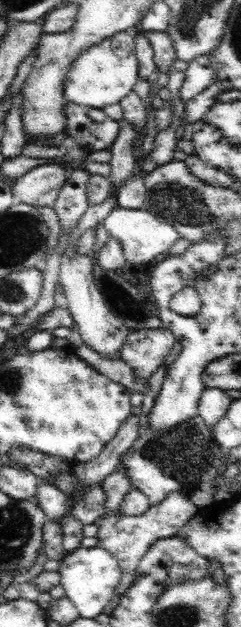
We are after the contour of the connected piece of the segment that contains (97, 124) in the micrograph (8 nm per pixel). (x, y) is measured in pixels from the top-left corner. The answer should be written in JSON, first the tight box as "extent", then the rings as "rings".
{"extent":[60,100,121,152],"rings":[[[67,100],[63,112],[64,128],[60,133],[84,152],[108,149],[118,136],[121,123],[108,118],[102,109],[74,105]]]}

